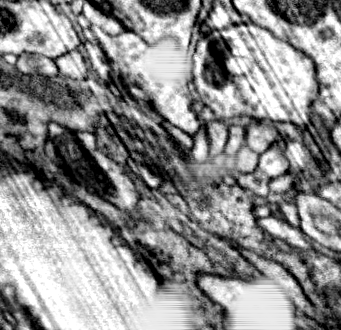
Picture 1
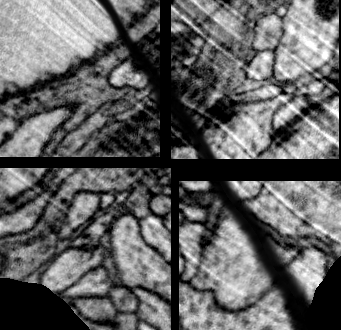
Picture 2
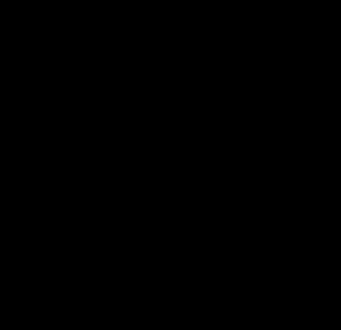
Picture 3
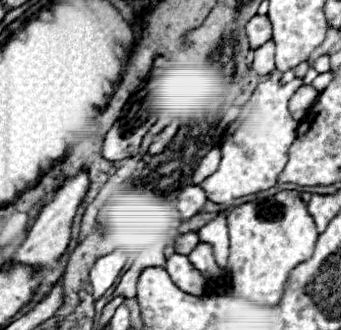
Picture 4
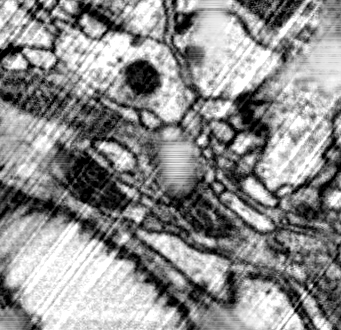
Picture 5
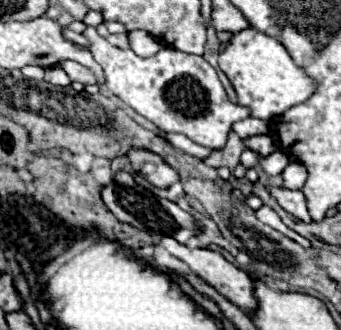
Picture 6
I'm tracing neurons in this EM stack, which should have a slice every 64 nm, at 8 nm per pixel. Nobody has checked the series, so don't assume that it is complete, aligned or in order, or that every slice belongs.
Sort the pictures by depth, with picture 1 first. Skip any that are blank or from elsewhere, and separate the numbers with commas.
1, 2, 4, 5, 6

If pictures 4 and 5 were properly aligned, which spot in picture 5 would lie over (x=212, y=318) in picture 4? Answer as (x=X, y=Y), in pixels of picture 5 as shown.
(x=302, y=116)

